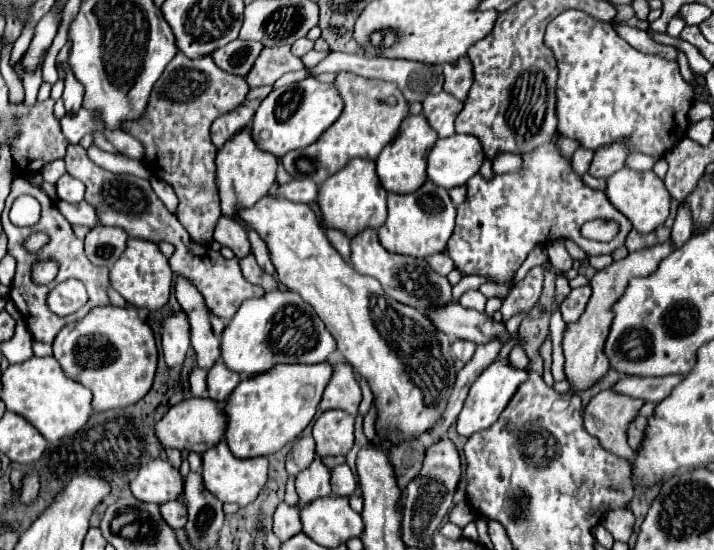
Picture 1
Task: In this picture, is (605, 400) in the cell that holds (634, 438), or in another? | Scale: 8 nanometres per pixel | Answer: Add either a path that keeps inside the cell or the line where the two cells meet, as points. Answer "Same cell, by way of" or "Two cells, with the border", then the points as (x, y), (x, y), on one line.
Two cells, with the border (635, 450), (627, 442), (626, 431), (628, 425), (639, 414), (639, 410), (643, 407), (644, 402)

